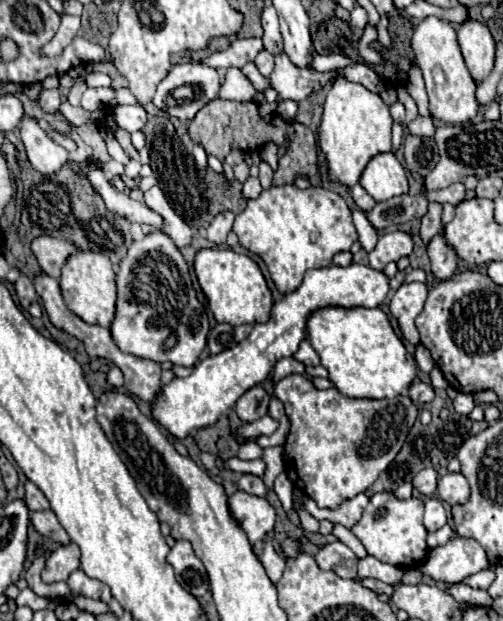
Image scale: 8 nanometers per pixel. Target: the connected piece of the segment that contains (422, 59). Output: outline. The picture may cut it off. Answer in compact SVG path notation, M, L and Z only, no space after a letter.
M428 16L422 24L414 28L412 50L416 56L416 64L422 70L426 80L426 90L430 98L430 114L444 124L462 124L472 120L478 114L478 104L474 94L476 84L460 54L454 28L436 16Z

